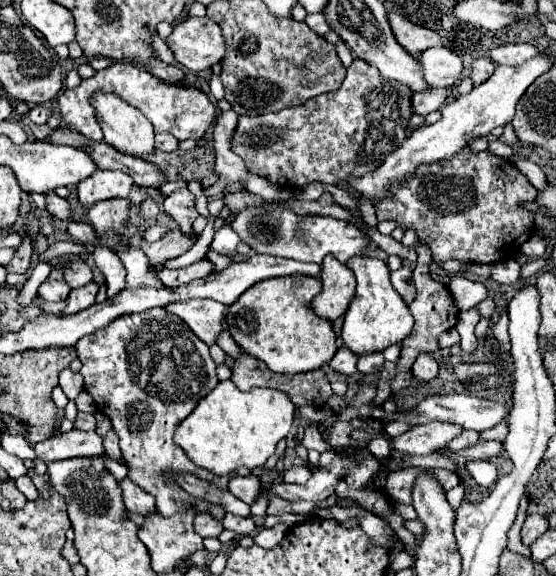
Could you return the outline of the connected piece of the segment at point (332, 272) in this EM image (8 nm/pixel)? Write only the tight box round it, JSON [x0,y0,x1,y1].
[312,256,356,322]

